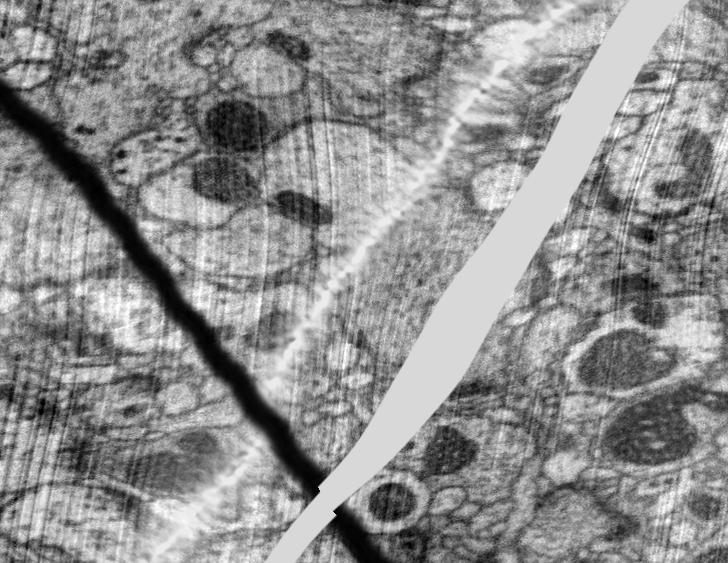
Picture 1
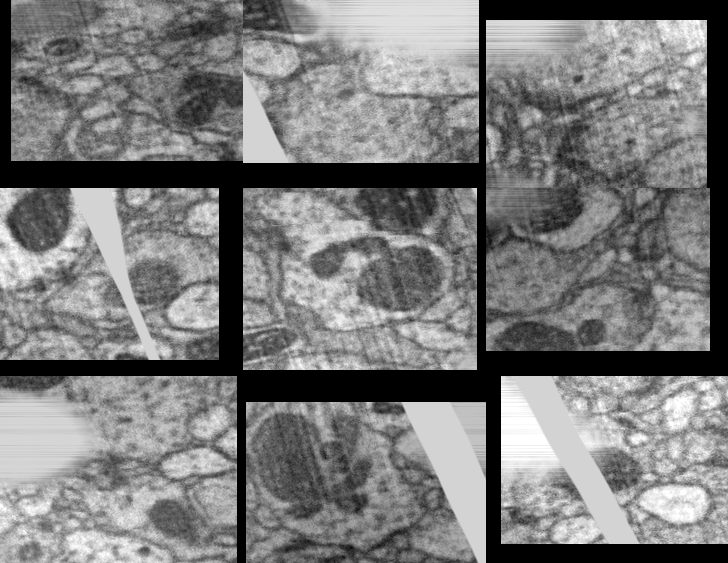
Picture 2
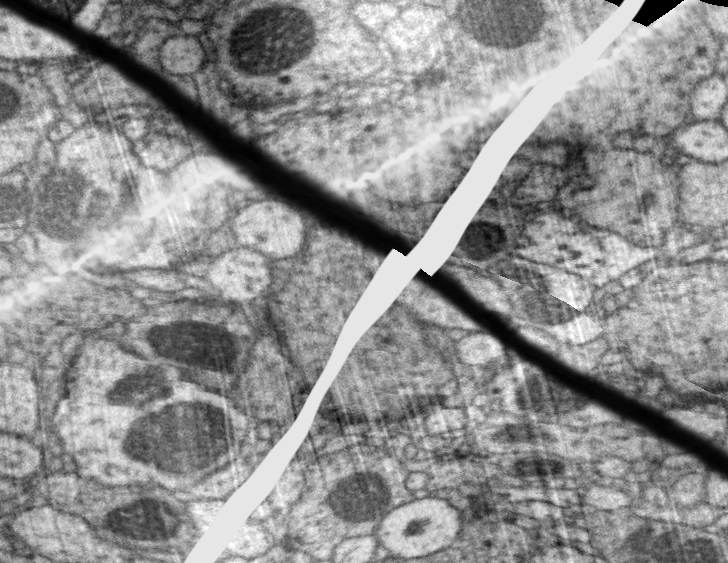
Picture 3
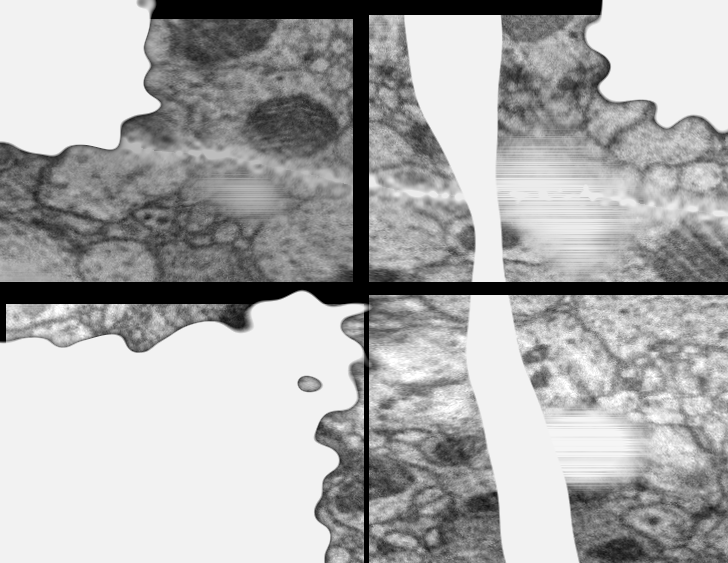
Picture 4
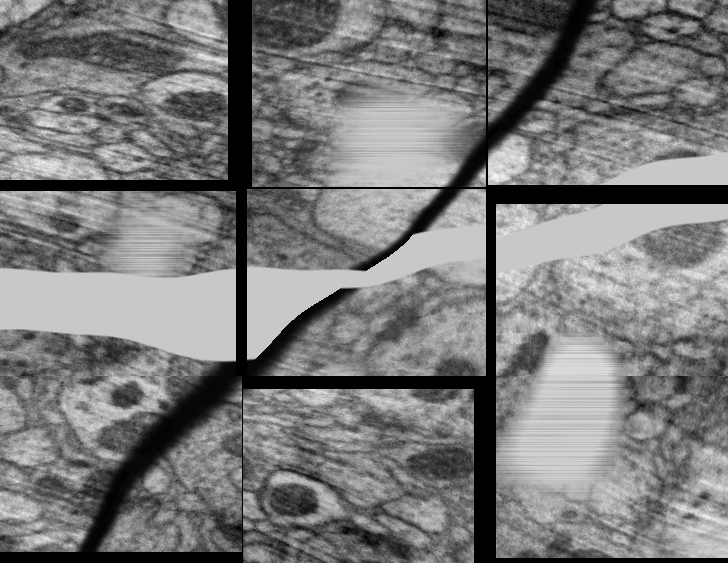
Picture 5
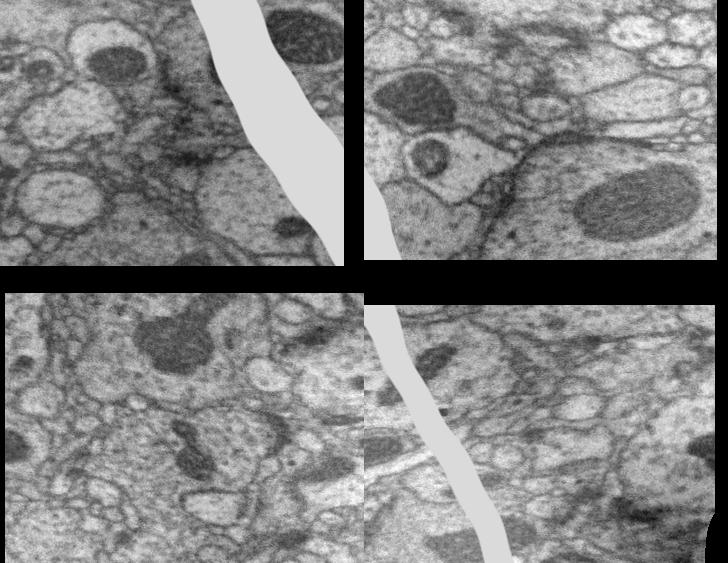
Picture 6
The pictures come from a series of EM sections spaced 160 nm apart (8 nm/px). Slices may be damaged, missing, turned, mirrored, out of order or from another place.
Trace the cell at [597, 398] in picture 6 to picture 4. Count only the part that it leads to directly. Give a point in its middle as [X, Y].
[659, 407]

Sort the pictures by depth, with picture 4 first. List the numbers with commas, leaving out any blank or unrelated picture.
4, 6, 5, 1, 3, 2

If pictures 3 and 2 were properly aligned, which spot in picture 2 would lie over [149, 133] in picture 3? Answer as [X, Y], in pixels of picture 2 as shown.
[102, 351]

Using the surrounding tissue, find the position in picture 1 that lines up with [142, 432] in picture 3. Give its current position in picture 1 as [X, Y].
[655, 357]

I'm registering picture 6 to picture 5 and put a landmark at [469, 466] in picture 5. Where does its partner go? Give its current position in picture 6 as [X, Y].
[389, 448]

